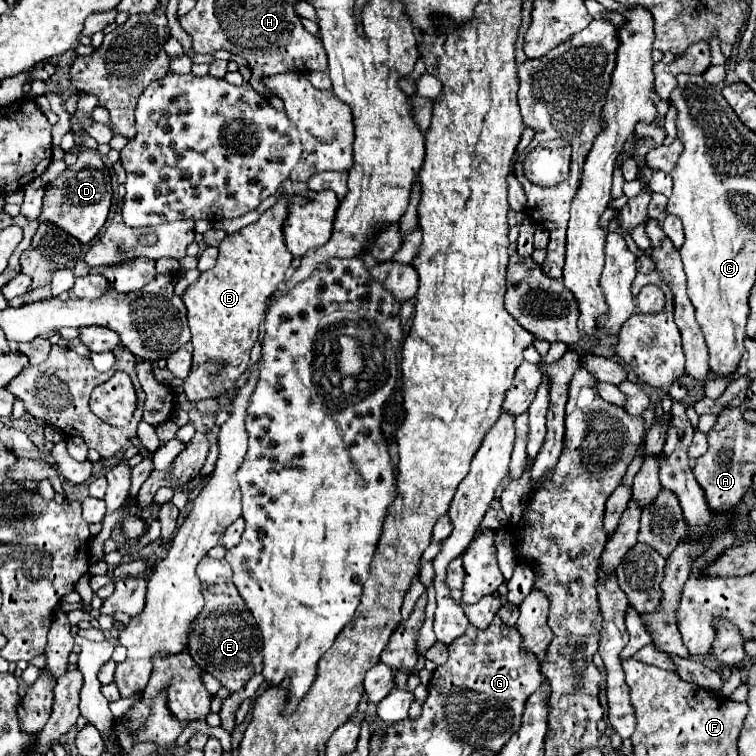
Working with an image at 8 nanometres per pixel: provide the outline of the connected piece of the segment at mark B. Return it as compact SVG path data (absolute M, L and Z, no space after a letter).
M282 196L274 208L270 208L258 222L230 234L220 242L220 256L212 270L188 286L184 292L184 304L188 308L188 326L192 332L194 360L184 390L188 400L198 402L206 398L218 398L230 388L236 388L236 380L246 372L250 362L250 350L258 342L260 322L268 308L268 296L284 282L286 270L292 262L282 236L282 224L286 216L286 198Z

